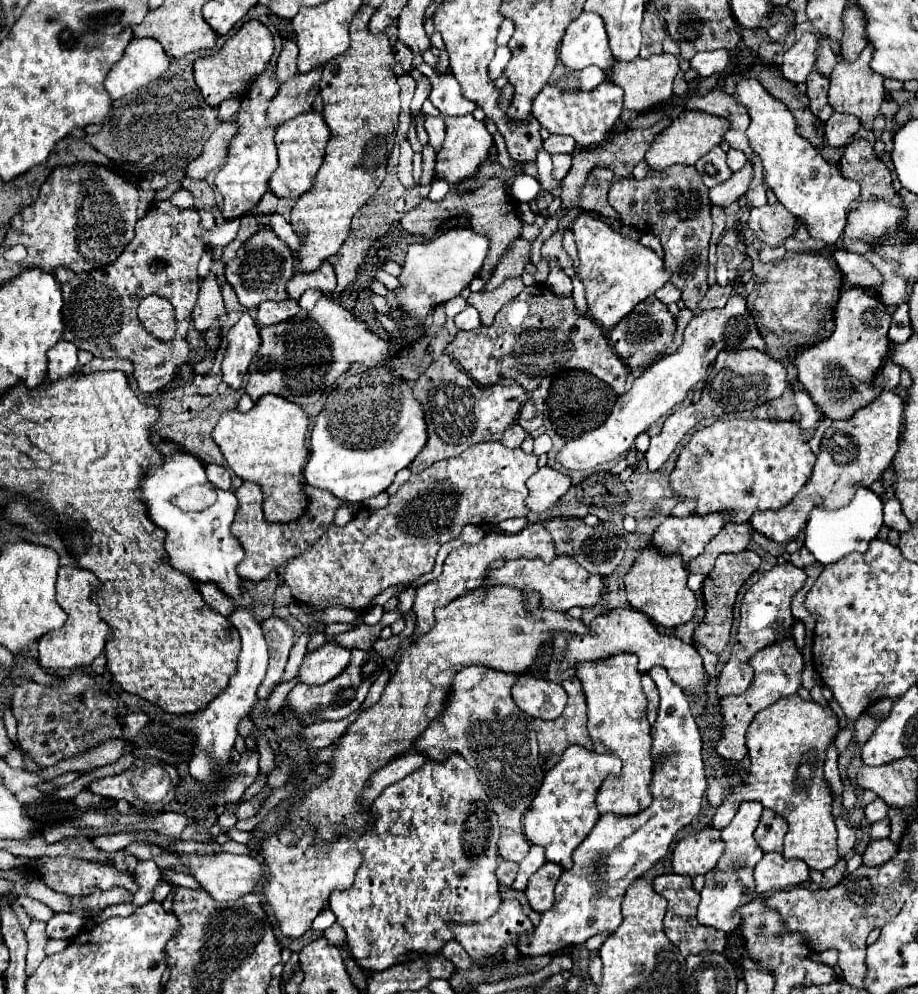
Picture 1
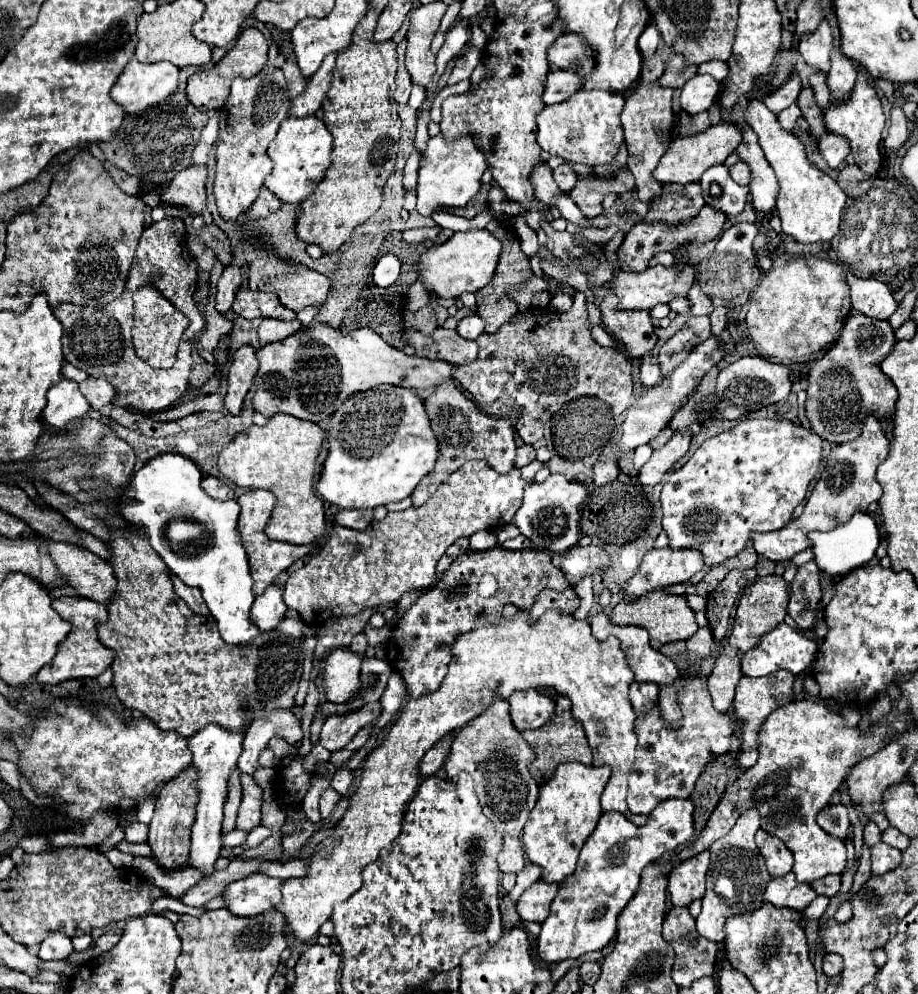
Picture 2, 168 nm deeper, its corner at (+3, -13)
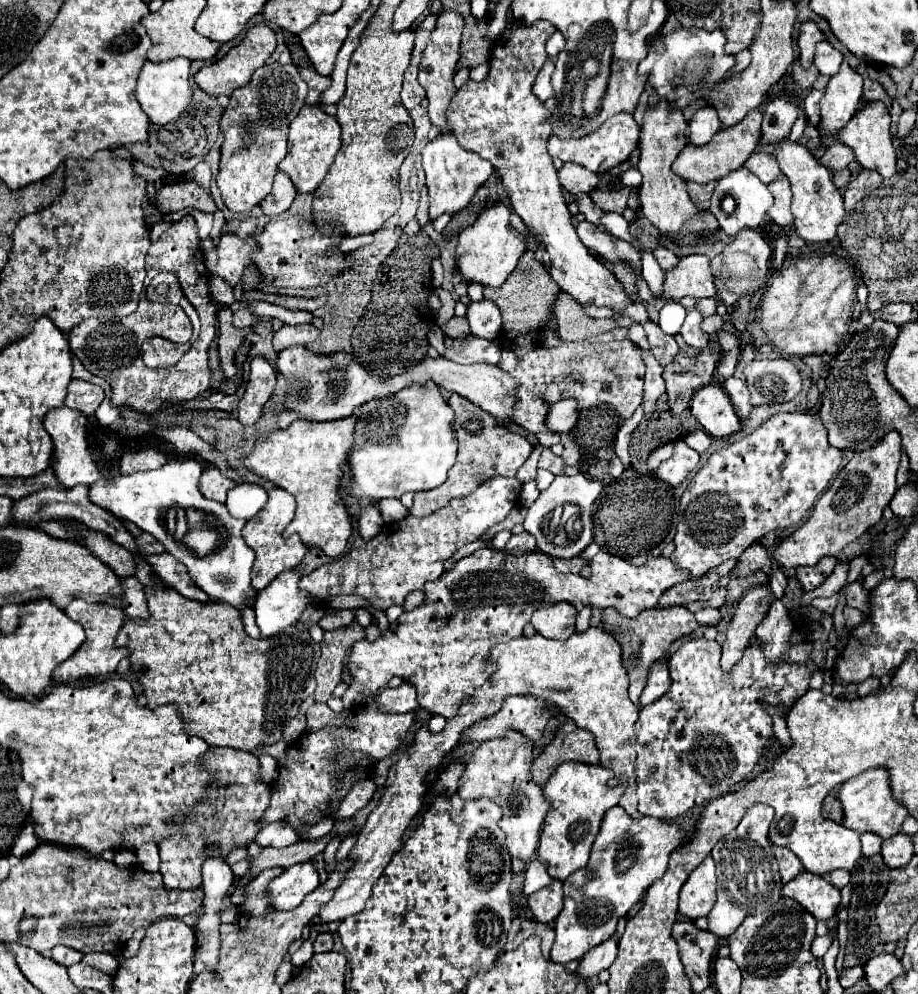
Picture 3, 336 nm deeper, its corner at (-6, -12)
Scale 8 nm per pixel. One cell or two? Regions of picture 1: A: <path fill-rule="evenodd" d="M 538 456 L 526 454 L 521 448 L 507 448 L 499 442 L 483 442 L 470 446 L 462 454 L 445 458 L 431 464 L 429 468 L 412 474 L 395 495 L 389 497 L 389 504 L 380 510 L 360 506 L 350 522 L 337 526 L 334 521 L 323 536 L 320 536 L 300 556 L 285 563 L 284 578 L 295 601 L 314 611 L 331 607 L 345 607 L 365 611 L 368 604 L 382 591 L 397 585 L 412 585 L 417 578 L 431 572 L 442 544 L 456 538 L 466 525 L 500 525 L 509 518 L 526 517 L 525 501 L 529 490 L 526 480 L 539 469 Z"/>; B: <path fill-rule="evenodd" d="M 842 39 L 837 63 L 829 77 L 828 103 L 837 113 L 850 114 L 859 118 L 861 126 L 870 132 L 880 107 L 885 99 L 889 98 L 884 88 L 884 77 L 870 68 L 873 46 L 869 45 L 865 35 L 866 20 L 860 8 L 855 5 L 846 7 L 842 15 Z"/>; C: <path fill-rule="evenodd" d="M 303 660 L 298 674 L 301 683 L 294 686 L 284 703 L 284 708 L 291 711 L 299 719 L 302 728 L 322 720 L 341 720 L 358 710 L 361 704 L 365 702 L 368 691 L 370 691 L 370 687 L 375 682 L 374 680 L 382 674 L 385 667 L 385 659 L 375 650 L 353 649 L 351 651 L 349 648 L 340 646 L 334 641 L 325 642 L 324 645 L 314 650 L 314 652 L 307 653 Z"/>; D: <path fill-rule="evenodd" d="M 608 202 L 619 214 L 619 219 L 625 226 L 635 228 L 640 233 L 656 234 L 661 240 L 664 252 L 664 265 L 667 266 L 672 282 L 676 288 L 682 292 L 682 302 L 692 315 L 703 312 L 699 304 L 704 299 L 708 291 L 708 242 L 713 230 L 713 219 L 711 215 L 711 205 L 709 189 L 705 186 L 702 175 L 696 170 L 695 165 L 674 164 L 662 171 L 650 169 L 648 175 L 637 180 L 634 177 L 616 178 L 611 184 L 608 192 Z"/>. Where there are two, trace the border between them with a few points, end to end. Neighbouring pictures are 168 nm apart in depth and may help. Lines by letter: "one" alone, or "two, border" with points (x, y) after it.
A: one
B: two, border (868, 45), (851, 62), (846, 61), (839, 55)
C: two, border (351, 651), (347, 665), (335, 677), (321, 684), (301, 683)
D: one

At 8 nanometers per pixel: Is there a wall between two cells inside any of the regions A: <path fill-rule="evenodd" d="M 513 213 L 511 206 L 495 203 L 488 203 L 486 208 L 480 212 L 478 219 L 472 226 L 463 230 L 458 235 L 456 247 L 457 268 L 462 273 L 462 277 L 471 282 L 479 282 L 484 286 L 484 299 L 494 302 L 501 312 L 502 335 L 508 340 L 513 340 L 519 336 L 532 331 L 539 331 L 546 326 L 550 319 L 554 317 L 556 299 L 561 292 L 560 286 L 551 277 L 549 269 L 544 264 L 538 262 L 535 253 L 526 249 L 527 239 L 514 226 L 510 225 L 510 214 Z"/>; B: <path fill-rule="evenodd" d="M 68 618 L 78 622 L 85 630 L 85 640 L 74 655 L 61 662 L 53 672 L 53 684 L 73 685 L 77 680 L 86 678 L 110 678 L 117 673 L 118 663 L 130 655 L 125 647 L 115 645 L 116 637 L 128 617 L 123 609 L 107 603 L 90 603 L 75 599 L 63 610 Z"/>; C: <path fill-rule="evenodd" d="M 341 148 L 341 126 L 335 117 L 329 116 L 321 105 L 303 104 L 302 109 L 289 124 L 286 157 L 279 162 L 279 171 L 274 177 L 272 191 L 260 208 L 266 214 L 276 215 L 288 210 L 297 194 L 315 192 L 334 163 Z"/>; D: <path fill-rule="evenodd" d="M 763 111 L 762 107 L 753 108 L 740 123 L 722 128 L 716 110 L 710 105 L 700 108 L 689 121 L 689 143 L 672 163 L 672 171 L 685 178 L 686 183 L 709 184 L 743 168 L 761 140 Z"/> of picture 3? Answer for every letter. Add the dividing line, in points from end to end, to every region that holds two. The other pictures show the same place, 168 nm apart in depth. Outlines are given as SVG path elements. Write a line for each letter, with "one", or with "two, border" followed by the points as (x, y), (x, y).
A: two, border (527, 249), (508, 277), (500, 285), (497, 287), (487, 285), (485, 287)
B: one
C: two, border (279, 171), (282, 171), (289, 178), (299, 192)
D: two, border (722, 128), (705, 143), (700, 145), (689, 143)

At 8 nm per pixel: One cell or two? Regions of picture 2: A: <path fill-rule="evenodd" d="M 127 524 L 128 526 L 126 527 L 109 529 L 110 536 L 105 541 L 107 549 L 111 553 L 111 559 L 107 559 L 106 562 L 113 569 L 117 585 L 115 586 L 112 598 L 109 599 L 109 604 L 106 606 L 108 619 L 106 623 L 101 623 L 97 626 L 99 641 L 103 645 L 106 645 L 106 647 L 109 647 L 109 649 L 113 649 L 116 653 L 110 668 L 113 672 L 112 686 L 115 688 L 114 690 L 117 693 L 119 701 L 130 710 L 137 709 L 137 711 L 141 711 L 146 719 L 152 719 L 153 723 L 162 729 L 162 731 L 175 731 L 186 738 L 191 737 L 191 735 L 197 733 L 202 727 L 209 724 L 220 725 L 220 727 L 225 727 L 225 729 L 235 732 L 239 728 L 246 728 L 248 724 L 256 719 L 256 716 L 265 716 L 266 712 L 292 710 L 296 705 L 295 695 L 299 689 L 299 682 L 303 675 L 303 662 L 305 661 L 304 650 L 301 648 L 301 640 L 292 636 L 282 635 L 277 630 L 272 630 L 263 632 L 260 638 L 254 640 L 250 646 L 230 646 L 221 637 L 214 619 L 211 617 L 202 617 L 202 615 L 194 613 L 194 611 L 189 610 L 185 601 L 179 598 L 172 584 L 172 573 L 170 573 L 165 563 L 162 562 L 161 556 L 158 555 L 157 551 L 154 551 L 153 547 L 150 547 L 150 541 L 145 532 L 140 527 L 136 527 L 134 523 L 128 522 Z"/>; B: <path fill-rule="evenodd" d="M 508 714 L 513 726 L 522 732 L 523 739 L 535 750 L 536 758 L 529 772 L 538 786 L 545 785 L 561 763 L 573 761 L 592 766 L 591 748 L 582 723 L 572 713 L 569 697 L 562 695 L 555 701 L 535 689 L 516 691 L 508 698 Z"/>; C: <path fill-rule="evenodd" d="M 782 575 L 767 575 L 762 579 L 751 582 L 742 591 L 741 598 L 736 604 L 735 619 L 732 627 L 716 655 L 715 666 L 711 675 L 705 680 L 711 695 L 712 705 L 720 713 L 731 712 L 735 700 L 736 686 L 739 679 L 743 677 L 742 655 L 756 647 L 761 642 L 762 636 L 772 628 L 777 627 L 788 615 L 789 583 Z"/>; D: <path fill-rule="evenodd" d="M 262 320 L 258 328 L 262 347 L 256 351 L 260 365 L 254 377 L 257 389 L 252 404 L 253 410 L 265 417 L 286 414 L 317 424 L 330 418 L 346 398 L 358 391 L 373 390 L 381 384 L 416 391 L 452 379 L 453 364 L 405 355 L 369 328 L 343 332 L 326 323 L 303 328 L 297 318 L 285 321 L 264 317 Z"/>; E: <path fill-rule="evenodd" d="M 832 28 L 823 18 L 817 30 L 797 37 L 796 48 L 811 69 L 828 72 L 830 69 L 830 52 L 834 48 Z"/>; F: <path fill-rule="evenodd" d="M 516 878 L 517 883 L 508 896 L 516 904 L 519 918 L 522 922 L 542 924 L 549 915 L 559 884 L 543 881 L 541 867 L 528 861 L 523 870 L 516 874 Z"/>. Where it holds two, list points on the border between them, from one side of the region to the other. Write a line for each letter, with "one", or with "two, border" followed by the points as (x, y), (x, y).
A: one
B: two, border (556, 701), (553, 715), (548, 722), (537, 728), (525, 729), (522, 732)
C: one
D: two, border (302, 328), (280, 340), (261, 345)
E: one
F: two, border (541, 880), (533, 882), (518, 897), (516, 903)

